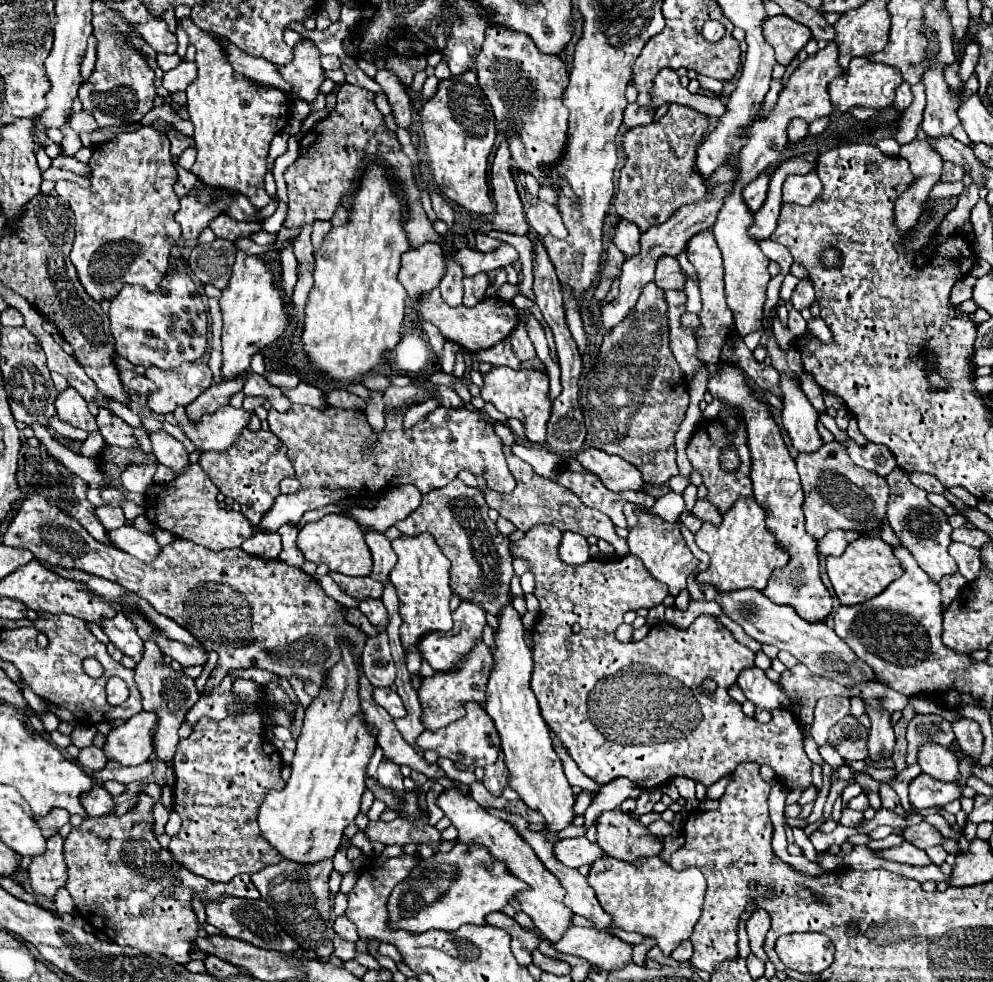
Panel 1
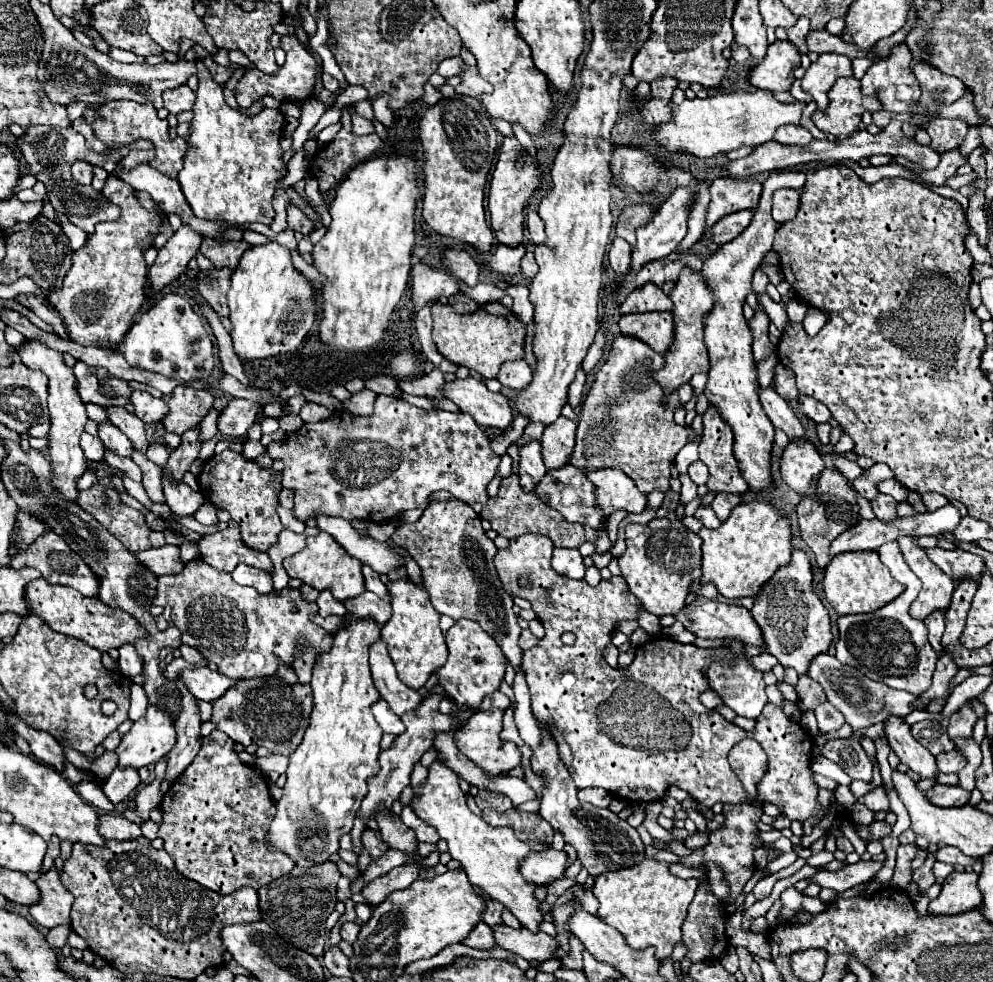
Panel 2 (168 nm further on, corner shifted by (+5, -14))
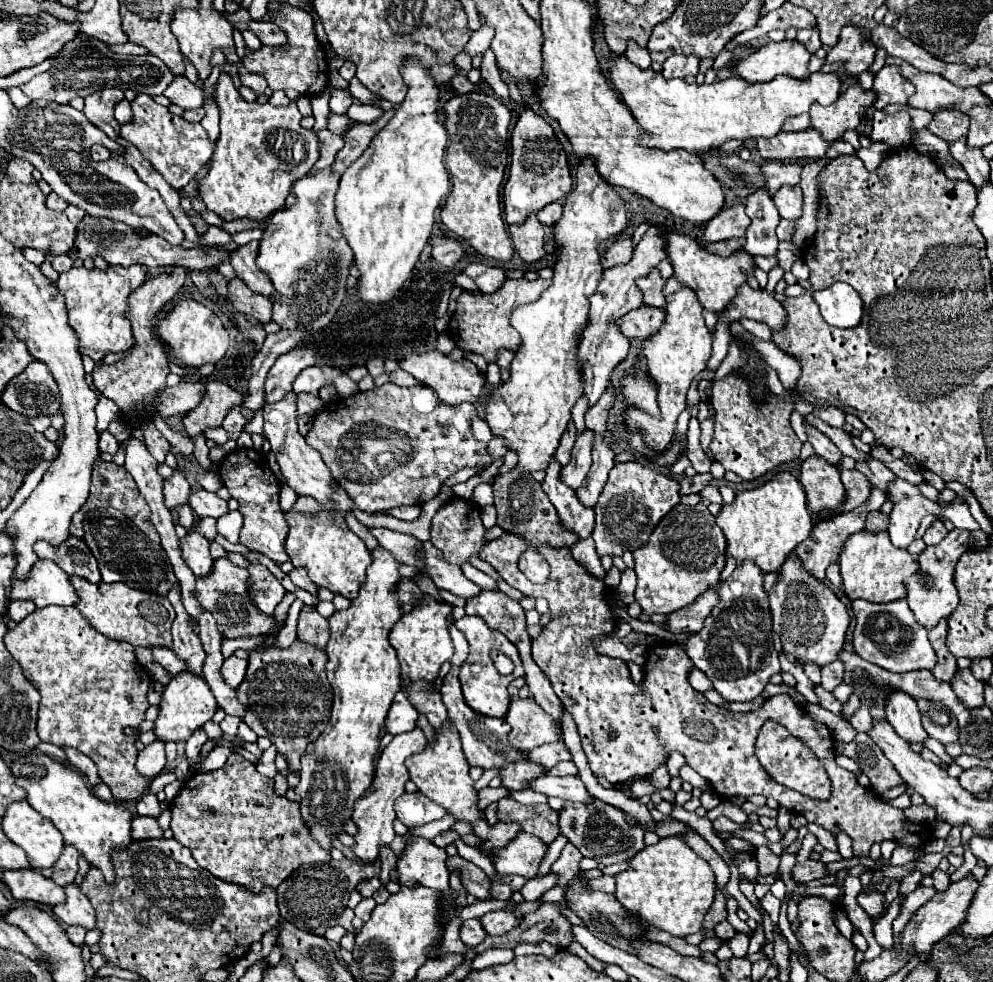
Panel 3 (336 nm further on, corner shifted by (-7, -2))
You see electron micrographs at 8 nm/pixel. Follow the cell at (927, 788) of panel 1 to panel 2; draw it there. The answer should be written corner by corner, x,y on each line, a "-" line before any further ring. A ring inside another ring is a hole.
937,784
927,794
929,794
929,800
933,804
945,806
945,808
967,804
969,802
969,796
971,796
971,792
963,790
961,786
945,786
945,784

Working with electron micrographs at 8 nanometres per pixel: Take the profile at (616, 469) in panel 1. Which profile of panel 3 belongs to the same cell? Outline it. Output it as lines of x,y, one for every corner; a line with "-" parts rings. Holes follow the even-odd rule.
617,462
609,472
603,494
595,506
597,524
591,534
599,556
621,556
625,550
643,546
659,520
679,502
679,482
651,466
639,462

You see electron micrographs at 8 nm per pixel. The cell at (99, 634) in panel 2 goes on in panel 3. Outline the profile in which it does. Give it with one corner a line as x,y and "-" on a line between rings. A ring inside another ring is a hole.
69,576
71,586
77,590
77,604
75,608
81,612
83,618
89,620
89,624
113,638
113,640
123,640
135,646
167,646
171,648
171,624
173,624
173,606
169,604
169,600
165,596
155,596
155,594
147,594
141,590
133,590
129,588
125,582
113,582
113,584
105,584
105,582
97,582
91,584
85,578
77,578
77,576
-
149,602
149,618
147,618
147,608
143,608

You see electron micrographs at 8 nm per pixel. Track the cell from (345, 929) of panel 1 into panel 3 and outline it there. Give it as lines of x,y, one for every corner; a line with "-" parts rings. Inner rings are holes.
363,898
363,900
357,904
357,908
355,908
355,916
361,918
363,922
367,922
367,920
369,920
369,914
373,912
375,906
377,906
377,904
375,904
373,898

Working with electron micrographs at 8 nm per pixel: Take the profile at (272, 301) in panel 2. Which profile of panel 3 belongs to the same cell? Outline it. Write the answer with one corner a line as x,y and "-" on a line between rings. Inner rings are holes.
331,168
317,172
315,176
305,176
293,184
293,192
297,196
297,204
291,206
289,210
279,210
271,216
269,226
265,228
263,240
259,244
259,254
257,254
257,266
261,272
269,276
273,282
275,292
279,294
279,302
273,302
273,314
271,320
277,322
281,328
287,330
307,330
315,332
327,326
337,308
341,306
345,298
345,278
349,276
347,266
353,262
353,252
349,250
349,244
345,242
341,224
337,222
335,216
335,192
337,192
339,176
331,172

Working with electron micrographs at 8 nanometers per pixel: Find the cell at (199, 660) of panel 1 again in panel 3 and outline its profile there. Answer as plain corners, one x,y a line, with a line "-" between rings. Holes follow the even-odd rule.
231,656
223,662
221,666
221,674
223,674
223,680
231,686
231,688
237,688
245,676
245,670
247,670
247,660
241,660
237,656

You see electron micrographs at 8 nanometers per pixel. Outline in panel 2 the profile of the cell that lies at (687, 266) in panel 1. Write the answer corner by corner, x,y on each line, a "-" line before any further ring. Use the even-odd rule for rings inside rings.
701,181
699,185
699,198
689,217
687,235
677,247
677,253
681,254
684,251
688,251
700,239
704,230
705,214
710,200
709,188

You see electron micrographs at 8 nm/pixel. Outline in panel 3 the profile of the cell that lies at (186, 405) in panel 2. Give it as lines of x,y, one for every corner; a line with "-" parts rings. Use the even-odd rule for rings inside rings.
207,380
207,382
203,382
203,386
205,386
205,394
203,394
199,406
189,410
183,418
183,426
189,436
197,436
197,434
205,432
207,428
221,426
227,410
233,404
243,402
243,396
223,382

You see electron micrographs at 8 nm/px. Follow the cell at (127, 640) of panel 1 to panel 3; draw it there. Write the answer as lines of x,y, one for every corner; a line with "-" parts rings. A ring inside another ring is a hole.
151,646
151,652
153,652
153,660
155,660
157,664
161,664
163,668
167,668
171,674
177,674
177,672
181,672
181,670
187,668
185,662
181,662
169,648
163,648
163,646
153,648
153,646

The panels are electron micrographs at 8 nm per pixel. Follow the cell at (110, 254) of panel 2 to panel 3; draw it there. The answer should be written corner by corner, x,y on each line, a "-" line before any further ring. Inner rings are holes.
73,266
59,274
57,288
65,296
65,308
71,328
79,334
79,352
91,356
95,362
107,352
123,352
133,344
133,330
129,326
129,296
147,278
145,266
107,266
105,270

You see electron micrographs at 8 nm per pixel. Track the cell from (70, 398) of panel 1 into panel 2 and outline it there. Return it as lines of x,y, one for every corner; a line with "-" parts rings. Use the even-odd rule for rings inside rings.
83,432
81,434
81,448
83,448
87,460
93,460
93,462
103,460
105,448
103,448
103,442
97,436
91,436
91,434
85,434

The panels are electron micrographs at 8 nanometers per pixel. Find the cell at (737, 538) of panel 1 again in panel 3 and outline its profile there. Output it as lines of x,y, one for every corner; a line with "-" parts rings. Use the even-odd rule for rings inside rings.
779,472
771,482
753,488
737,492
733,504
725,504
717,516
717,526
723,530
727,538
727,558
737,560
737,566
743,564
743,560
753,560
763,574
767,572
779,572
781,564
787,560
787,556
795,550
797,544
801,544
805,538
809,538
813,530
813,516
807,510
807,498
805,490
799,484
797,478
793,478
789,472

